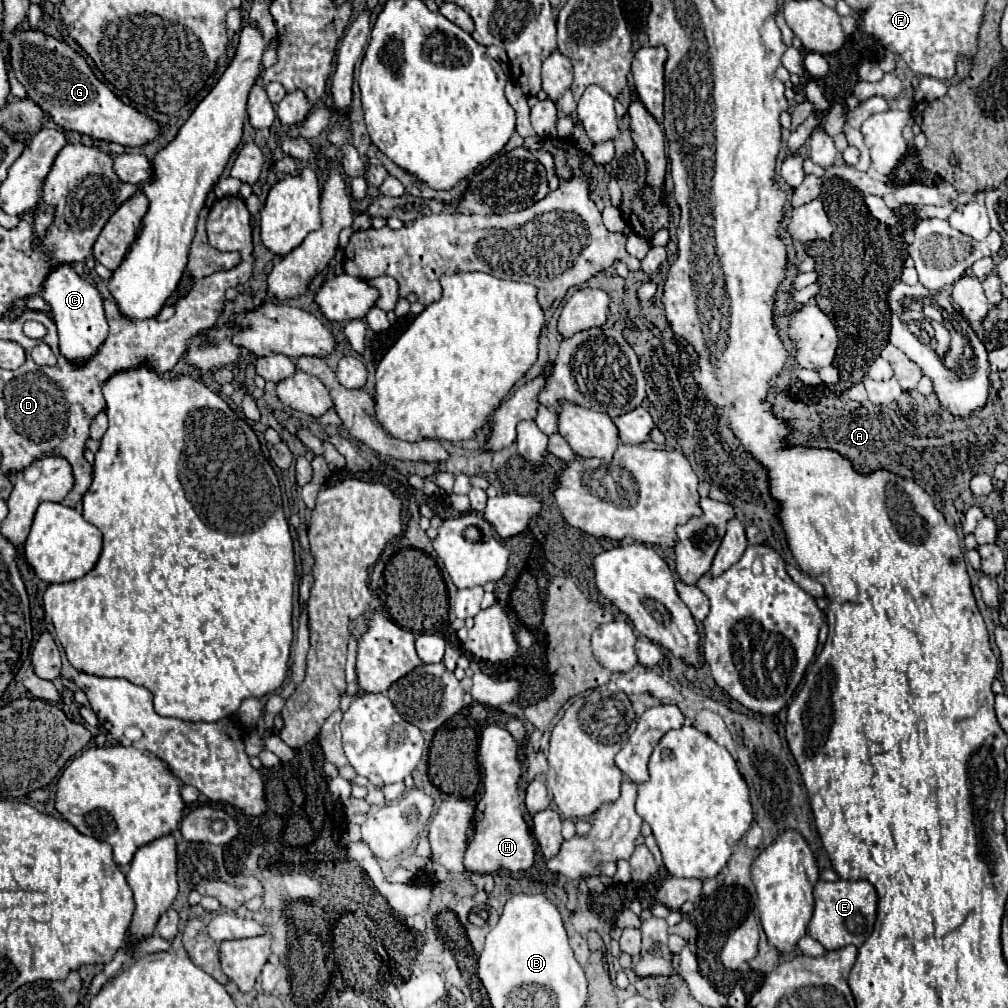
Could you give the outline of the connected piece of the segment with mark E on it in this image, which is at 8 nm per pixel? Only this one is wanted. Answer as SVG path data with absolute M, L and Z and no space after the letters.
M838 879L834 883L830 881L818 881L814 885L814 915L808 925L808 935L814 937L818 943L822 943L828 951L856 945L860 947L872 933L874 921L876 921L876 907L878 907L878 893L870 881L844 881Z

